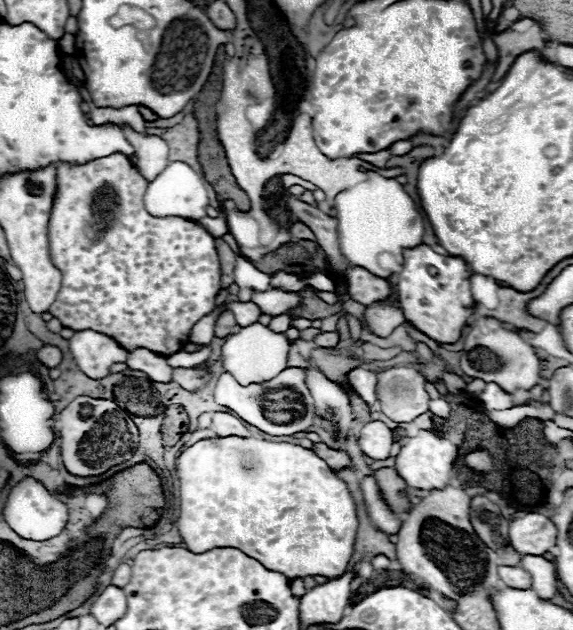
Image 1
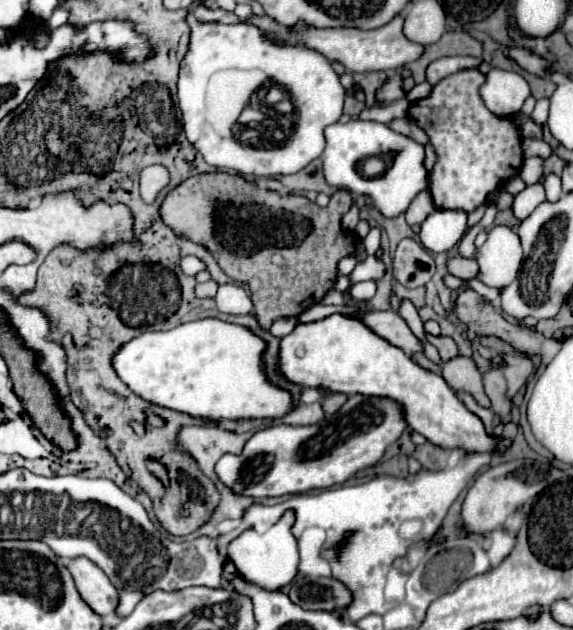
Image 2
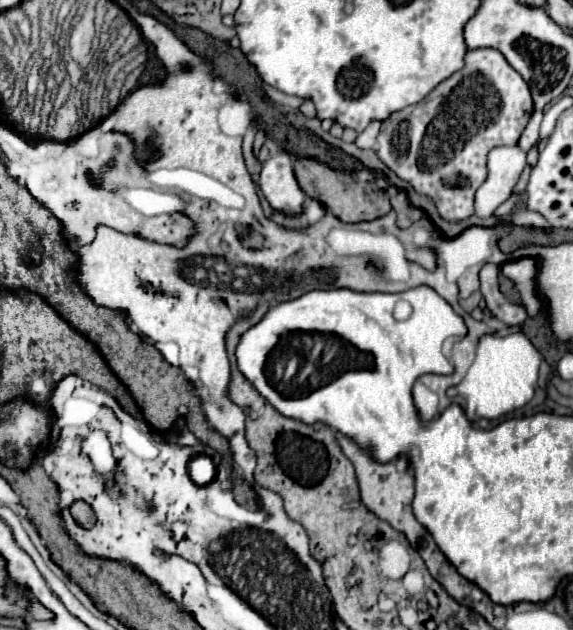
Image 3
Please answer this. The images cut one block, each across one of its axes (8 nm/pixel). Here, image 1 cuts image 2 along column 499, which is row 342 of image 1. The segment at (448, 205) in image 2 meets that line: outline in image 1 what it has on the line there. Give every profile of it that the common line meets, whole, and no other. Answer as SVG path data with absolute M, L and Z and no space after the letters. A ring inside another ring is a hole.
M122 152L98 158L98 160L90 160L82 166L68 166L68 164L60 164L56 168L56 194L54 194L54 204L52 204L52 212L50 212L50 254L52 254L52 262L54 266L62 272L62 288L60 294L56 296L56 300L50 306L50 314L54 318L58 318L66 328L74 330L74 332L82 332L82 330L96 330L102 332L106 336L110 336L114 342L122 344L122 348L126 348L128 352L132 352L134 348L146 348L154 354L162 354L162 356L172 356L176 352L182 350L184 344L188 344L190 338L190 330L194 328L194 324L206 316L208 312L214 310L214 302L216 302L216 294L220 292L220 260L218 260L218 252L216 252L216 244L214 244L214 236L204 230L198 222L190 222L184 220L180 216L166 216L166 218L156 218L150 216L144 208L144 190L148 186L148 180L140 174L140 170L130 162L130 158Z

